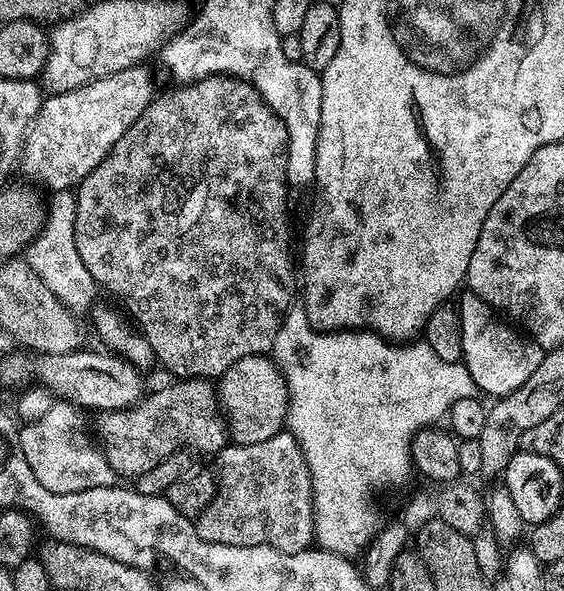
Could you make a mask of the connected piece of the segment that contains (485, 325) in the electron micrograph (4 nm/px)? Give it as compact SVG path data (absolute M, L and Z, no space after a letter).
M470 292L463 293L458 295L460 298L459 306L457 305L460 342L463 349L461 361L467 367L474 389L484 390L487 394L493 394L492 396L511 393L536 371L545 351L542 346L532 342L518 329L512 328L506 321L496 317L485 300Z

